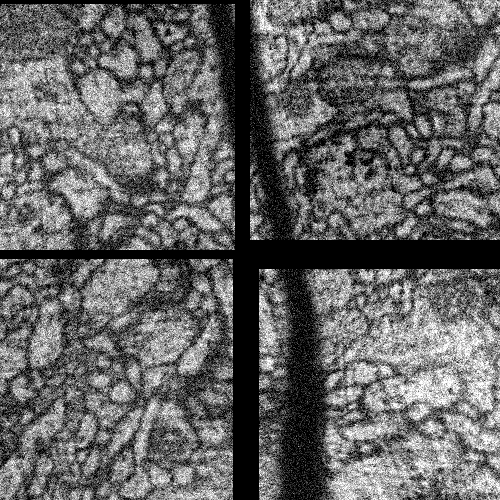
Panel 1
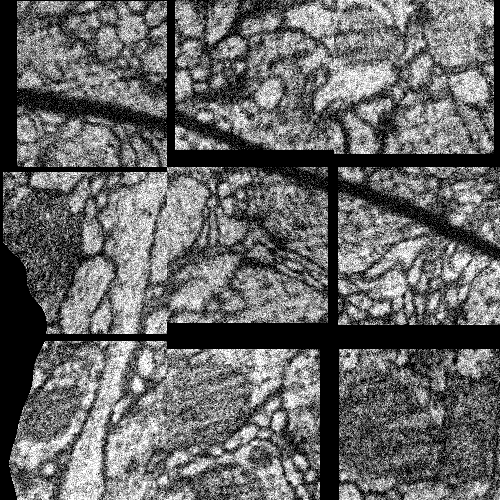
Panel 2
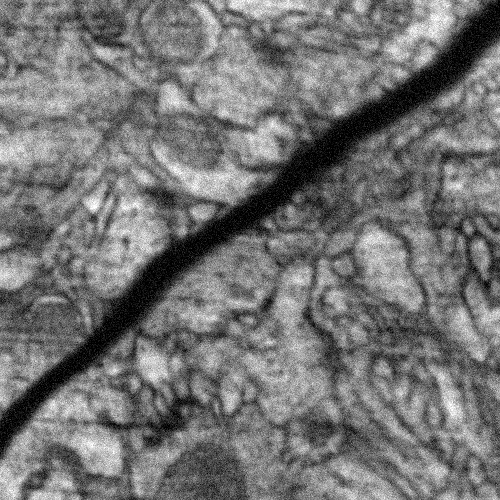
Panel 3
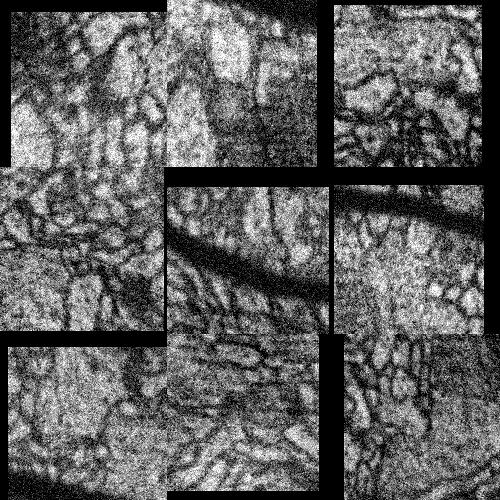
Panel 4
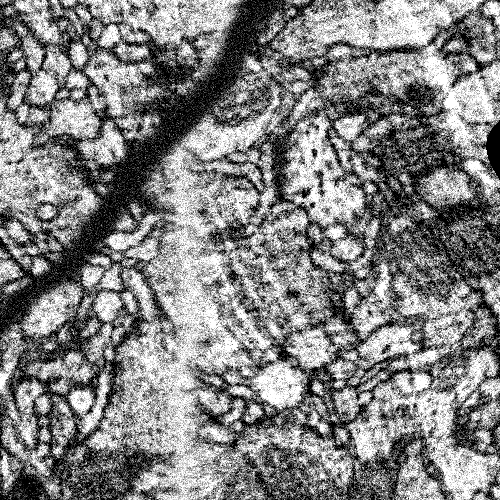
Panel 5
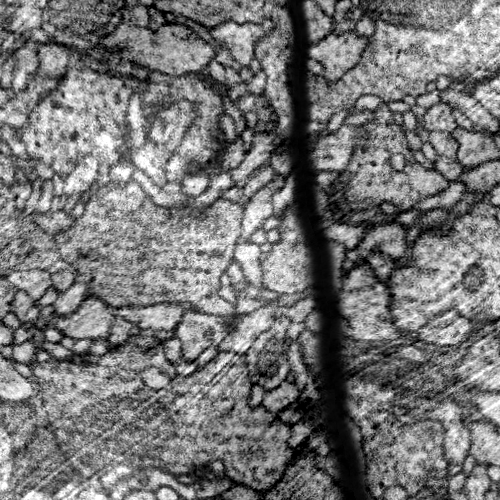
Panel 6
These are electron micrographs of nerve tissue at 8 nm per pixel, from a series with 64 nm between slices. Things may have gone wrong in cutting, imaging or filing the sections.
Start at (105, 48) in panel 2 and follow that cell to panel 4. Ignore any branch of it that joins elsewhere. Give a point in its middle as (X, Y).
(402, 384)

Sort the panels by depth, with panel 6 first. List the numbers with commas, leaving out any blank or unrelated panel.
6, 1, 4, 3, 5, 2

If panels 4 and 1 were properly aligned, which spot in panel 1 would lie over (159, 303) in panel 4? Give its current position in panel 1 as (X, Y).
(150, 288)

